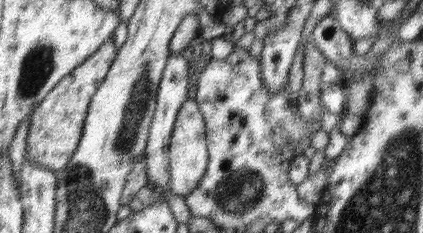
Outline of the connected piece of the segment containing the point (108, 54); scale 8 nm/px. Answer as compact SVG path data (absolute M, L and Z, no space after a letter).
M110 35L110 38L82 65L74 69L74 72L62 78L36 106L29 118L26 160L56 172L67 166L78 148L90 102L109 73L110 64L116 59L118 51L114 45L113 36Z

